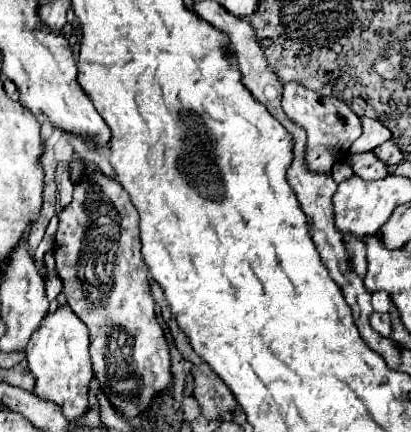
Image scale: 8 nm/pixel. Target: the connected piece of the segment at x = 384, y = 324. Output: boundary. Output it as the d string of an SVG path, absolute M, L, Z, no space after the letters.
M373 312L373 316L371 316L371 326L373 326L381 336L391 336L391 332L393 332L393 328L391 328L391 316L389 316L389 314Z

